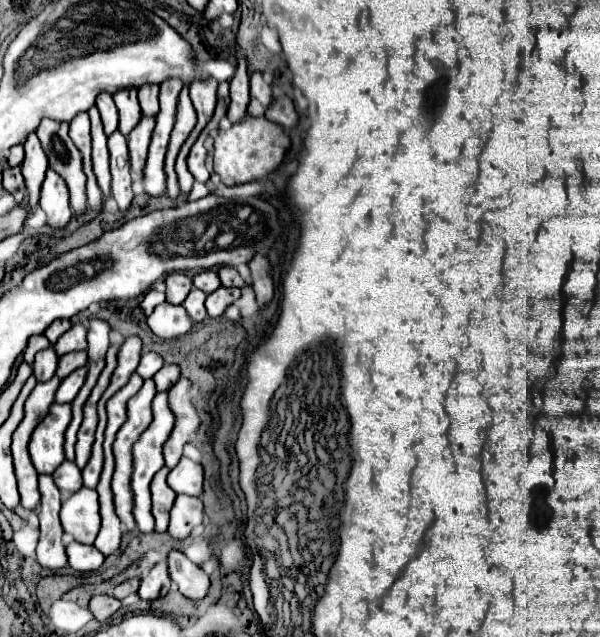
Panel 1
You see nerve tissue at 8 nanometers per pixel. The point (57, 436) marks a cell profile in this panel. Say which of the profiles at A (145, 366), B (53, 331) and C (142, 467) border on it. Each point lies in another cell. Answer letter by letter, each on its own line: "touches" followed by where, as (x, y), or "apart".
A: apart
B: apart
C: apart

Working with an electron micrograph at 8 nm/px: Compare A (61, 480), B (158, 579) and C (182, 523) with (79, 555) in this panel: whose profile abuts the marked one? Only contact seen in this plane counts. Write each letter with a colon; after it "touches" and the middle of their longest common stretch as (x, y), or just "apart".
A: apart
B: apart
C: apart

